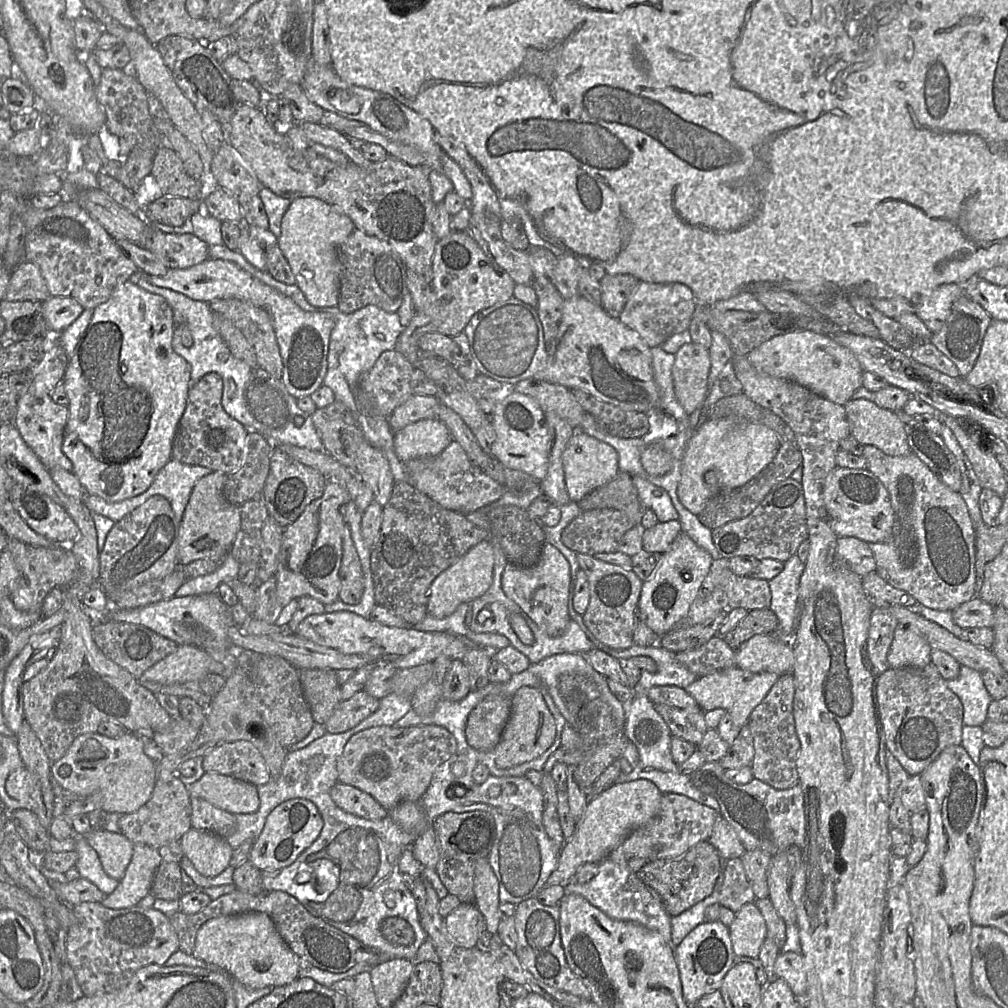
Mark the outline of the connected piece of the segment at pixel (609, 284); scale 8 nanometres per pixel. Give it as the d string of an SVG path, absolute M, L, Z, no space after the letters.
M606 274L600 281L601 306L611 317L618 318L631 292L640 281L630 274Z

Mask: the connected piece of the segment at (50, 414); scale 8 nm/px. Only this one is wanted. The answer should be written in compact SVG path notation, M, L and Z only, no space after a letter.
M53 337L41 361L26 371L27 386L19 398L13 425L47 469L59 467L73 472L71 461L62 451L69 409L68 406L56 404L51 398L55 386L62 382L68 361L69 358L64 348L58 342L57 337Z

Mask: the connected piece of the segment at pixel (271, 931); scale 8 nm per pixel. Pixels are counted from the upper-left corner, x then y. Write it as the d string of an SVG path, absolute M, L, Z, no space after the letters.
M252 911L208 920L198 930L191 954L220 966L232 980L251 989L283 986L299 977L300 957L290 949L271 917L264 912Z

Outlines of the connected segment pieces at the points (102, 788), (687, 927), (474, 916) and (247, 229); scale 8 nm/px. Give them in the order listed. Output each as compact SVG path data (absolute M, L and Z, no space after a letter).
M126 730L116 738L98 732L82 734L62 758L52 763L51 774L60 786L79 796L103 793L104 812L132 813L151 798L156 781L156 763L145 753L144 746L145 738L133 731Z
M716 884L710 896L671 918L671 944L673 946L678 945L696 926L707 921L705 911L708 906L718 902L718 889Z
M461 904L444 918L448 933L455 944L462 948L476 946L485 928L482 914L473 904Z
M242 225L238 251L261 271L266 271L266 254L278 243L278 238L268 229Z

